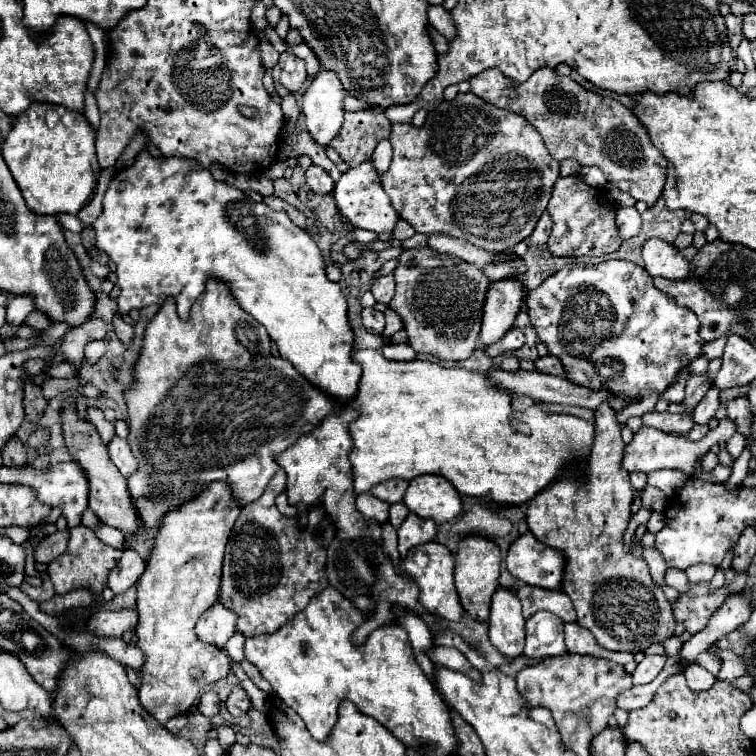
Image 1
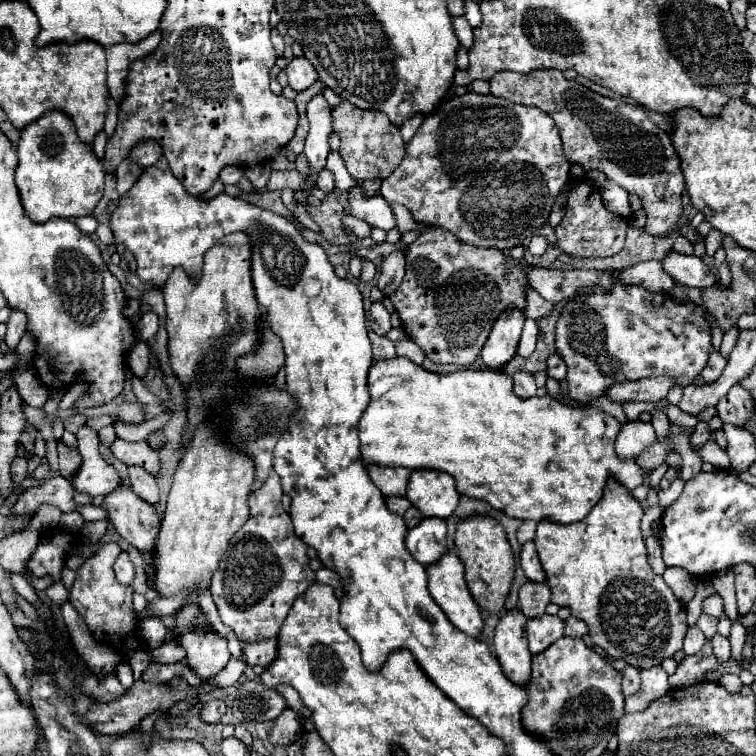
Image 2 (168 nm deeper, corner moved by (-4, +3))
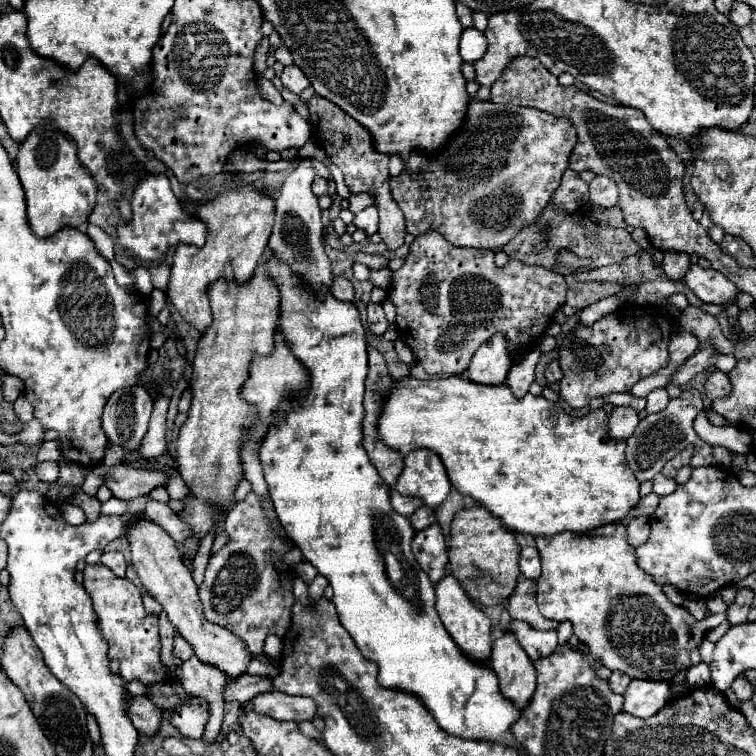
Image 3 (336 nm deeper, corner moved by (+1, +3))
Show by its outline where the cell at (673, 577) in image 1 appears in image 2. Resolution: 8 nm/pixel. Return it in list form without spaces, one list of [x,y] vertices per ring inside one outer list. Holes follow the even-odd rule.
[[[720,596],[706,598],[702,602],[702,612],[704,614],[710,614],[710,616],[720,616],[720,612],[722,612],[722,598]]]

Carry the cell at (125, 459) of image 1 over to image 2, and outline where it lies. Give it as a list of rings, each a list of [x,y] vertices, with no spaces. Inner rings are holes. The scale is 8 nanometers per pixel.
[[[126,466],[126,472],[128,472],[128,480],[134,492],[140,494],[150,504],[156,504],[160,498],[160,492],[154,482],[154,476],[150,476],[142,466]]]

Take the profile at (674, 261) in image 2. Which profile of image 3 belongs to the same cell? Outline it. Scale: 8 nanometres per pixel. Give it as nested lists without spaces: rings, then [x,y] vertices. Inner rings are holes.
[[[693,264],[689,272],[685,274],[685,284],[695,292],[695,296],[701,302],[717,304],[717,306],[729,306],[737,300],[739,288],[727,280],[717,270],[705,270],[699,264]]]

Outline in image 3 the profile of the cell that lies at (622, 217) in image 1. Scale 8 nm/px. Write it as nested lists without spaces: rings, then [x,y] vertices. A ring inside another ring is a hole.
[[[595,176],[593,182],[589,184],[589,200],[595,206],[603,208],[613,208],[617,206],[617,184],[607,178],[607,176]]]

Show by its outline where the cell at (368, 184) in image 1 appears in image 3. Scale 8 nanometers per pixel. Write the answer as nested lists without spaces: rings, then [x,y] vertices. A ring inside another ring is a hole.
[[[371,206],[371,208],[365,208],[363,212],[359,212],[353,220],[353,224],[357,228],[363,228],[367,232],[367,236],[373,236],[379,228],[379,214],[377,214],[377,208]]]

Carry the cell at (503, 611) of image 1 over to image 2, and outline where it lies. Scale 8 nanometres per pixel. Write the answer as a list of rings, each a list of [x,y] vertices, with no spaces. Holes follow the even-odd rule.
[[[518,608],[506,610],[500,618],[494,634],[494,650],[496,658],[508,680],[524,686],[530,678],[530,660],[532,654],[528,650],[528,640],[524,636],[526,616]]]

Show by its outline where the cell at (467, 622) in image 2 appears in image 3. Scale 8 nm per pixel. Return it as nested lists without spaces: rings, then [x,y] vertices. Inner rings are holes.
[[[447,574],[441,580],[441,584],[435,586],[435,594],[437,594],[439,618],[441,618],[443,626],[447,628],[449,636],[459,646],[459,650],[465,652],[465,656],[471,658],[473,662],[487,664],[489,656],[491,656],[491,644],[493,644],[493,640],[491,640],[491,620],[477,606],[473,606],[473,602],[467,598],[467,594],[459,586],[459,582],[453,580],[453,574]]]

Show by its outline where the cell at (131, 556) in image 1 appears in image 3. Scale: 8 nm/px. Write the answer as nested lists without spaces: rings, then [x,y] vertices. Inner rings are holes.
[[[103,552],[101,554],[101,564],[105,564],[107,568],[111,568],[117,576],[125,576],[125,568],[127,568],[127,564],[125,564],[125,558],[123,558],[123,554],[121,552]]]

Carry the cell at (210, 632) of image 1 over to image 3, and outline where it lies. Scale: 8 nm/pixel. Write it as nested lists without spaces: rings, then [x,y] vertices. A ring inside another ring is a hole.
[[[197,656],[189,658],[187,662],[183,662],[181,666],[181,686],[185,688],[185,692],[189,694],[199,694],[207,700],[209,704],[209,722],[205,726],[205,734],[203,734],[203,742],[207,746],[213,746],[221,734],[221,724],[223,724],[223,706],[225,706],[225,676],[221,670],[203,664],[201,660],[197,660]]]

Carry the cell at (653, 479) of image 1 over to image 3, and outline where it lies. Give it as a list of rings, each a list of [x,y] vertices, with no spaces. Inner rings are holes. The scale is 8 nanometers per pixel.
[[[657,474],[653,478],[653,492],[657,496],[665,496],[665,494],[671,494],[673,490],[677,488],[677,482],[673,478],[665,478],[663,474]]]

